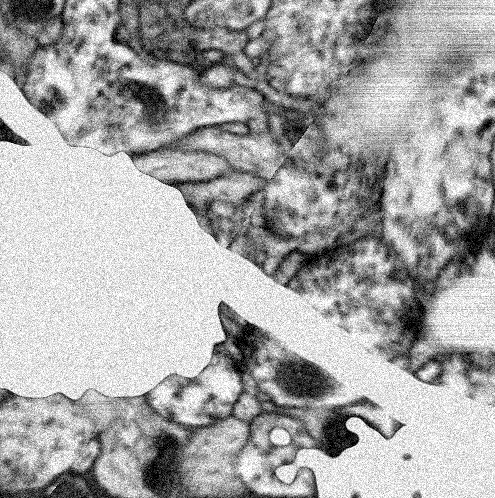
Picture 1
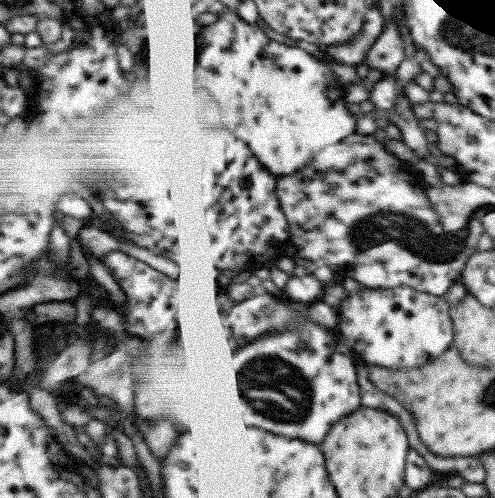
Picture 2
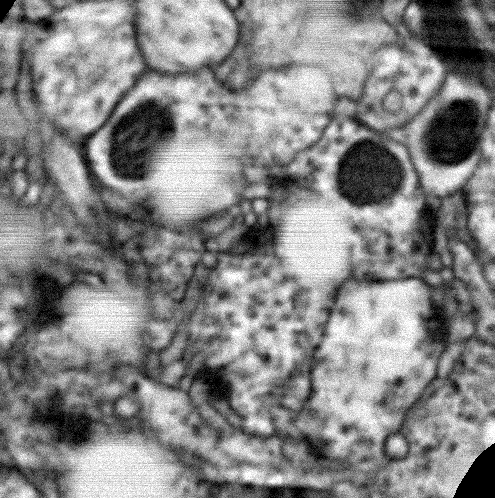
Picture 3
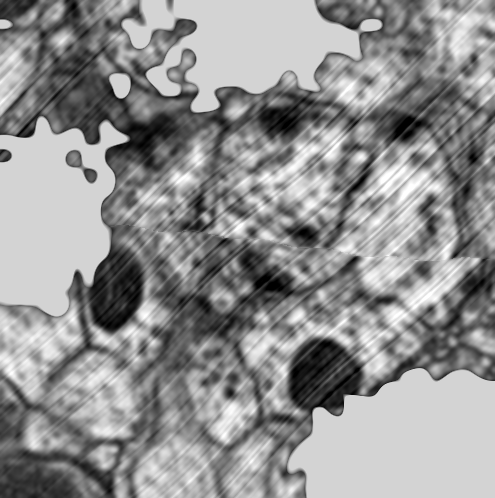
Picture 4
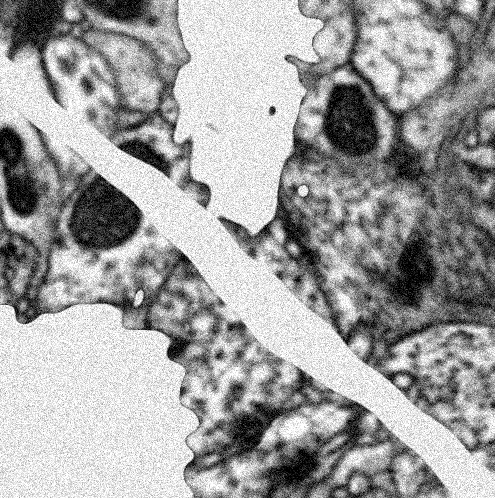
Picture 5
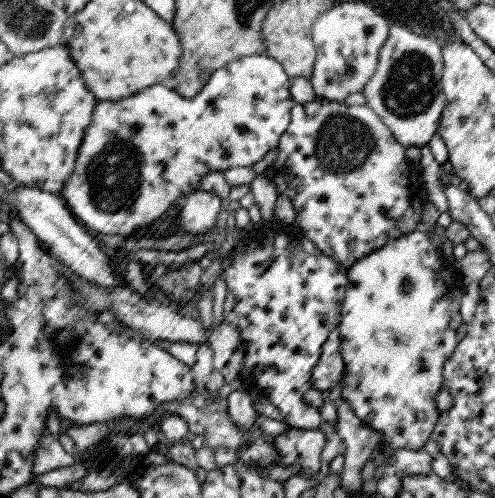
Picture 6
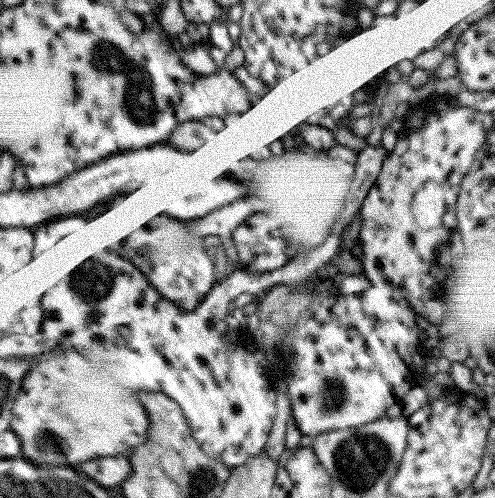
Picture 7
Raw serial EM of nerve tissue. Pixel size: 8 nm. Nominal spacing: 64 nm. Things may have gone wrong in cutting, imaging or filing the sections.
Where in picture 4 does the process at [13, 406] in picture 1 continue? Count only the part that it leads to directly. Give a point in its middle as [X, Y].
[100, 395]

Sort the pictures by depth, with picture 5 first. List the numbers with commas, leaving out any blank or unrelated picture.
5, 4, 2, 3, 6, 1, 7

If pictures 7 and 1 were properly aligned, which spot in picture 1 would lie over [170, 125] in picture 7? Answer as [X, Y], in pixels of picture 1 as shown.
[188, 130]

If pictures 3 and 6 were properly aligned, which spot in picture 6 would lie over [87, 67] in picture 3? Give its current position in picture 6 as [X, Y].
[44, 116]

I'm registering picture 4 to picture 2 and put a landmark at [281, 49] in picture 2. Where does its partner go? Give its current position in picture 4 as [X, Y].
[449, 220]

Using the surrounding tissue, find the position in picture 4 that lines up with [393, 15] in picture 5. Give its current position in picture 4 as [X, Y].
[24, 360]

